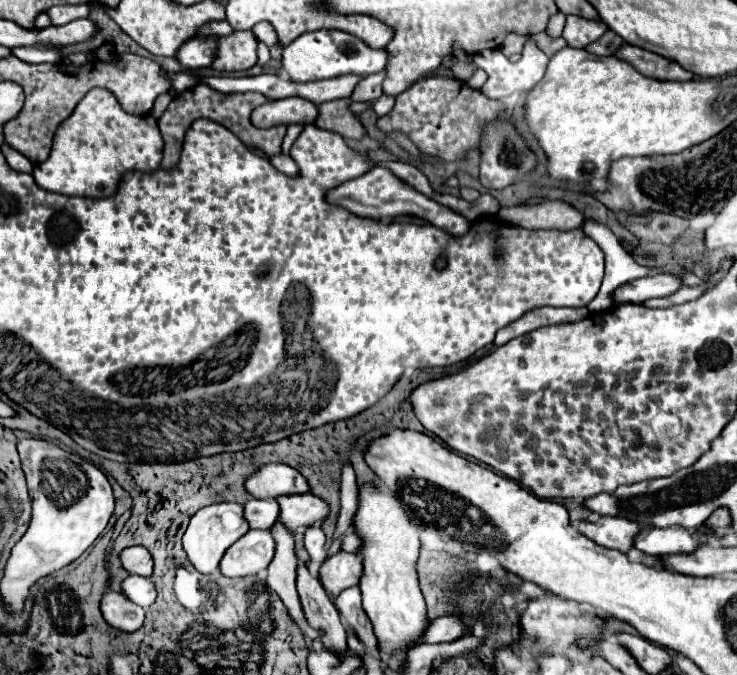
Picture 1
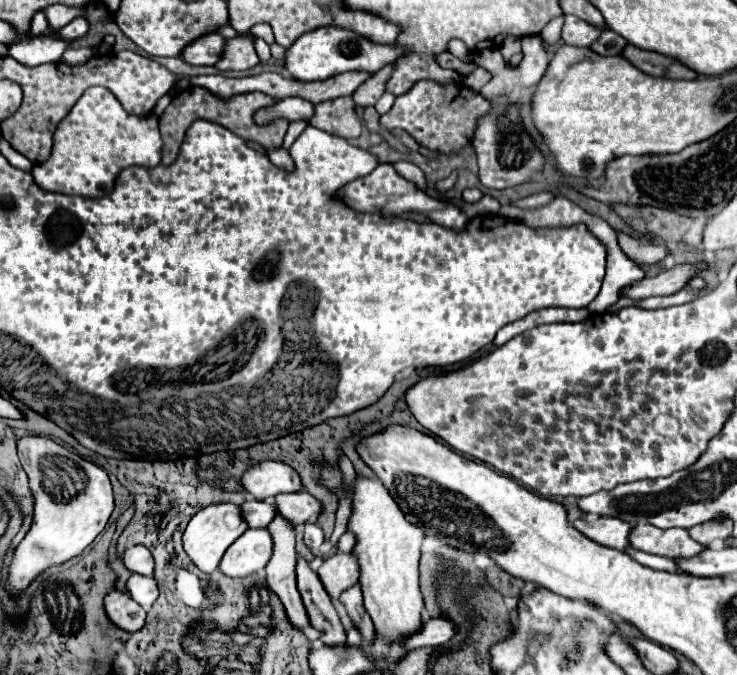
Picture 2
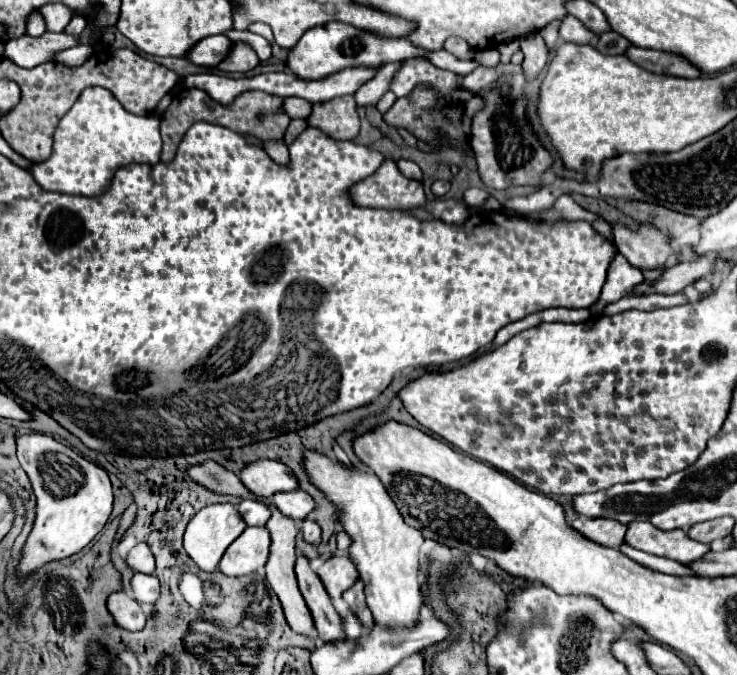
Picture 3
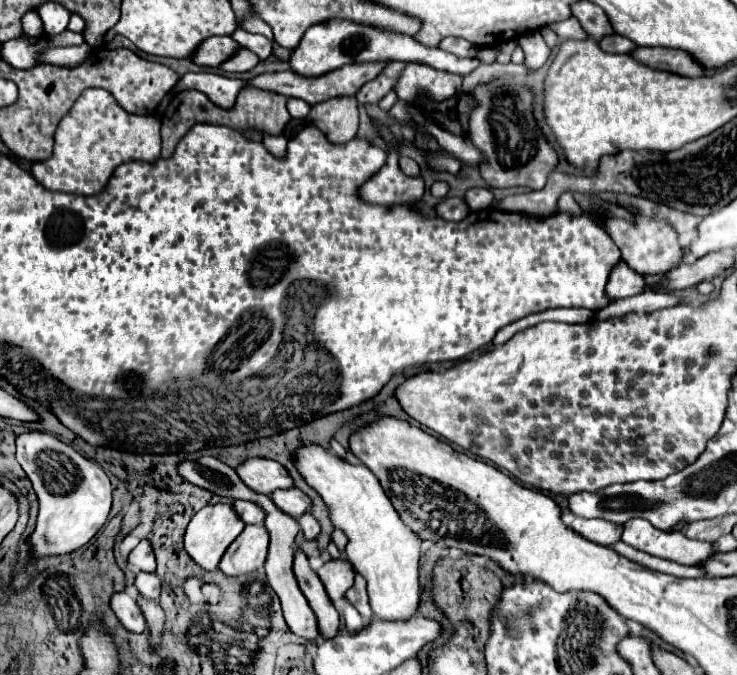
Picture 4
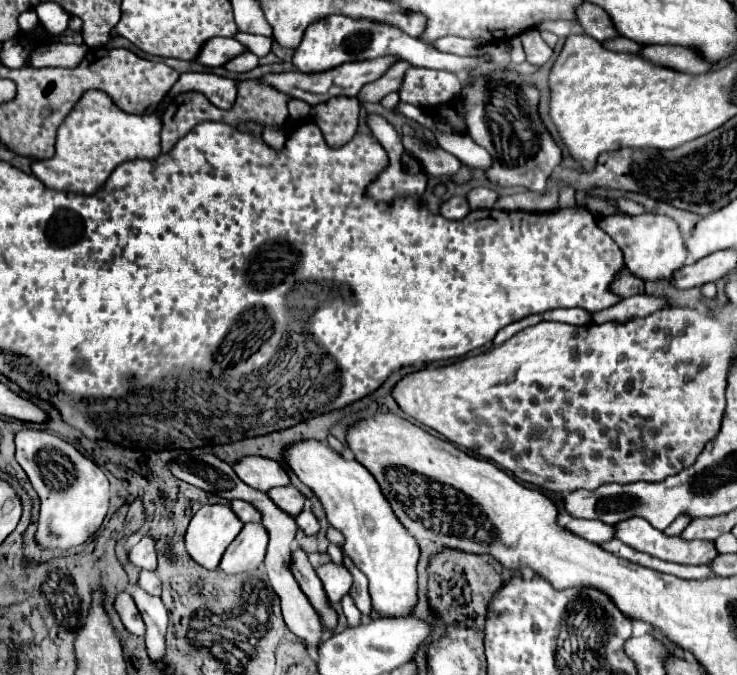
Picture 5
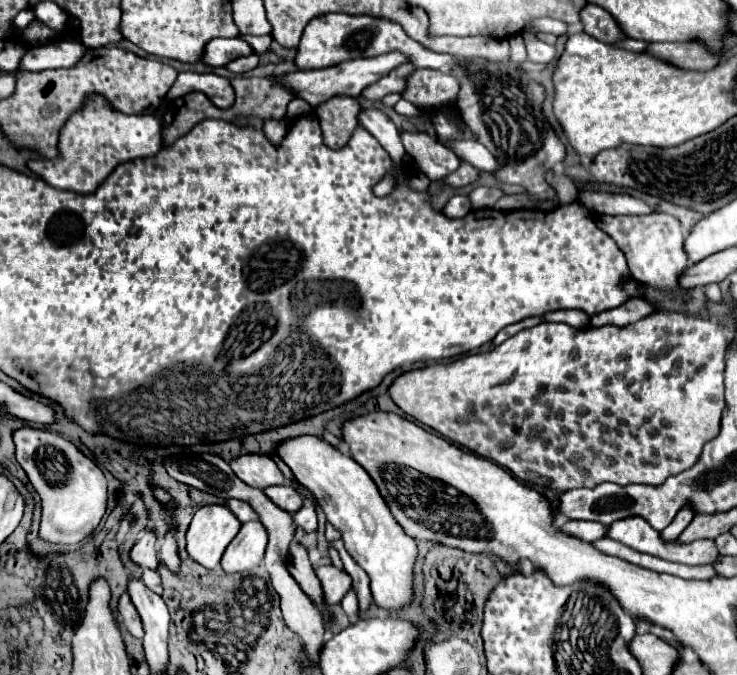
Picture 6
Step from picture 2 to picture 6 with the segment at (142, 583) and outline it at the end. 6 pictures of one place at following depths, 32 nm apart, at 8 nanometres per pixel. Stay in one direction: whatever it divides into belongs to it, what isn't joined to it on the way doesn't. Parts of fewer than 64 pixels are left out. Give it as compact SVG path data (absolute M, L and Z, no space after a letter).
M144 570L142 572L142 580L144 580L144 584L148 584L148 588L152 588L154 592L158 592L158 594L162 594L162 584L160 584L160 574L158 574L158 570Z

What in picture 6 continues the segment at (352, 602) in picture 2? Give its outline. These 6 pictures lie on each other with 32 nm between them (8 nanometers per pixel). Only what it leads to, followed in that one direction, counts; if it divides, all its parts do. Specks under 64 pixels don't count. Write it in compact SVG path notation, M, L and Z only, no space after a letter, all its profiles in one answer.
M334 540L334 542L330 542L330 546L334 546L334 548L338 550L342 564L344 564L346 572L348 572L350 578L352 578L352 586L354 586L354 590L356 590L356 594L358 594L358 600L360 600L360 610L366 610L368 604L372 602L370 578L368 578L368 574L352 560L352 556L346 552L342 540Z

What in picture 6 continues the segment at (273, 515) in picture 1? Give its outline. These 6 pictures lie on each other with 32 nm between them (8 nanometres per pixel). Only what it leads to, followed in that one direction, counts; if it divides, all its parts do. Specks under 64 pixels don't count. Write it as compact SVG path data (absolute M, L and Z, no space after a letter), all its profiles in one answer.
M230 498L230 500L226 500L226 506L232 510L232 514L234 514L234 516L236 516L240 522L258 520L256 512L252 512L250 504L246 504L246 502L240 502L240 500L234 500L234 498Z

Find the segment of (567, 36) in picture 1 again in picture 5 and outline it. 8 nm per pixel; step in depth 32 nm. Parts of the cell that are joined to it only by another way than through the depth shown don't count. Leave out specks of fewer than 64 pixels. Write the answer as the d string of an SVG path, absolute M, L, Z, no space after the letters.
M544 20L540 24L540 28L548 30L548 32L554 32L558 38L566 38L572 34L572 26L574 22L564 22L564 20Z

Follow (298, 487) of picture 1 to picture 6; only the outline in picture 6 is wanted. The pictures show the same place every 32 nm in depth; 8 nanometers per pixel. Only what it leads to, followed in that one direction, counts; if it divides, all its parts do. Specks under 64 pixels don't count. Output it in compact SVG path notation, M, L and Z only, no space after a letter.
M242 454L238 458L232 458L230 468L242 482L260 490L266 486L284 484L284 476L280 476L280 470L266 454Z

